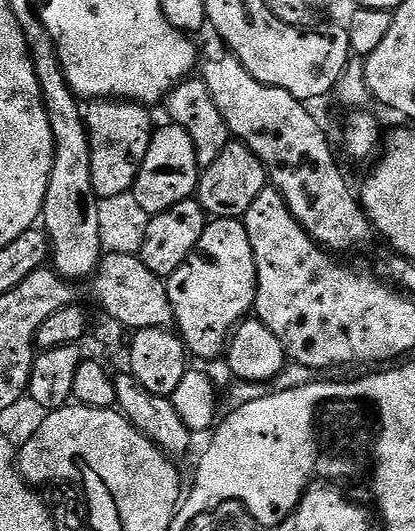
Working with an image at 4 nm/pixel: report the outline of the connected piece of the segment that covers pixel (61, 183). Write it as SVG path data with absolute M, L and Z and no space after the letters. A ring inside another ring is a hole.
M42 28L39 34L27 37L30 59L36 68L44 108L48 112L48 124L52 128L54 159L48 176L48 192L44 196L41 225L50 243L53 269L67 280L89 279L98 269L104 253L100 242L97 206L99 197L92 188L92 162L90 141L86 131L86 115L83 103L66 83L62 65L58 59L55 39L51 31Z

